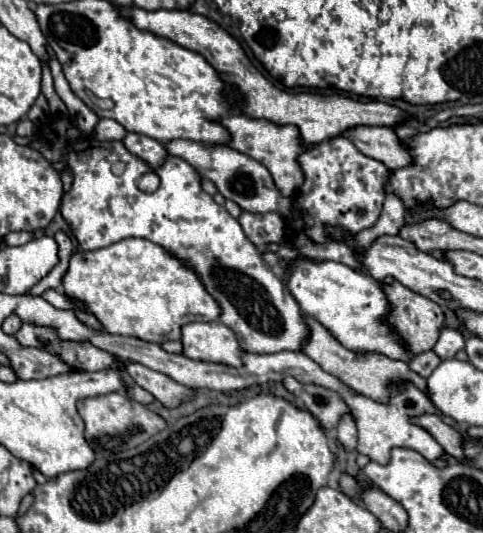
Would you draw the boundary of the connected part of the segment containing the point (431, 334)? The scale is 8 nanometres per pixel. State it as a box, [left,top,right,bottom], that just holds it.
[385,281,445,355]

